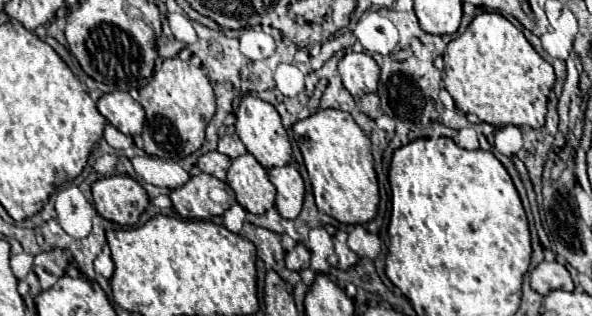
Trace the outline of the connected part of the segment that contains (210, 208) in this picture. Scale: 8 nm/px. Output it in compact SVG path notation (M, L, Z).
M197 174L171 192L173 208L187 220L221 216L231 206L231 197L233 194L225 182L207 174Z

